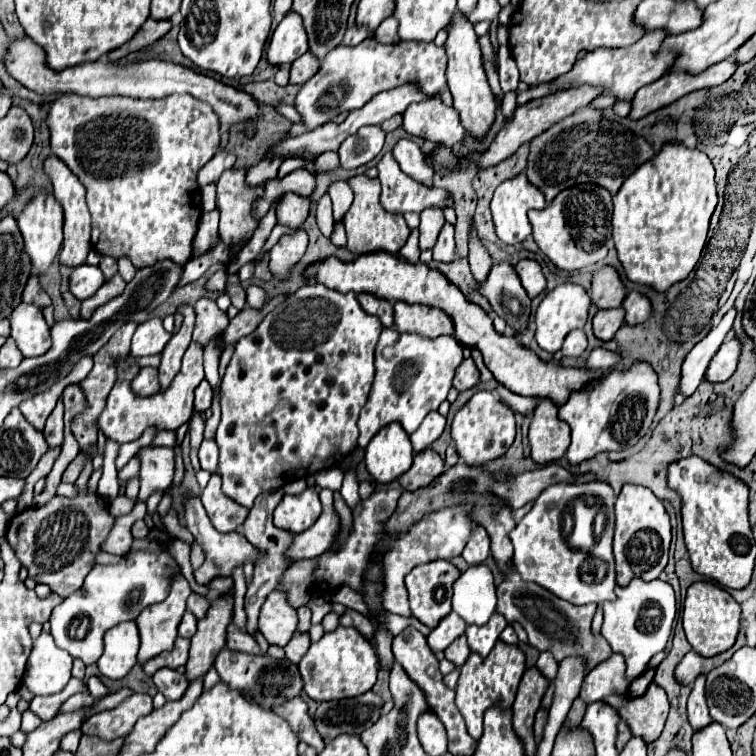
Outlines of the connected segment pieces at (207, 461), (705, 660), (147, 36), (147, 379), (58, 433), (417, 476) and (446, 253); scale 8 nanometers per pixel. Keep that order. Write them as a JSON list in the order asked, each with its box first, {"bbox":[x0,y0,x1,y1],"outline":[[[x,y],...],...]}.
[{"bbox":[198,439,218,471],"outline":[[[204,439],[200,451],[198,451],[198,457],[200,457],[200,465],[202,469],[208,469],[208,471],[216,471],[218,469],[218,445],[214,439]]]},{"bbox":[676,629,746,685],"outline":[[[740,629],[736,643],[734,643],[728,651],[724,651],[724,653],[720,653],[720,655],[716,655],[716,657],[700,657],[698,653],[690,651],[690,653],[678,663],[678,667],[676,667],[676,679],[678,679],[680,683],[690,685],[700,673],[710,673],[716,665],[722,665],[722,663],[724,663],[728,657],[732,657],[732,653],[734,653],[736,649],[740,649],[742,645],[746,645],[746,631],[744,631],[744,629]]]},{"bbox":[108,17,172,61],"outline":[[[148,17],[146,23],[138,29],[138,33],[126,45],[122,45],[120,49],[114,49],[112,53],[108,53],[108,59],[110,61],[116,61],[116,59],[124,57],[126,53],[132,53],[132,51],[138,51],[138,49],[142,49],[146,45],[152,45],[156,39],[160,39],[162,35],[166,35],[170,31],[170,27],[172,27],[172,21],[170,19],[156,21],[156,19]]]},{"bbox":[132,367,160,397],"outline":[[[142,367],[136,377],[132,379],[132,391],[140,397],[148,397],[148,395],[154,395],[160,391],[160,385],[158,385],[158,369],[154,367]]]},{"bbox":[44,397,64,445],"outline":[[[62,397],[58,399],[54,411],[50,413],[48,421],[46,421],[46,427],[44,427],[44,435],[48,439],[50,445],[62,445],[62,415],[64,415],[64,403],[62,403]]]},{"bbox":[398,449,444,491],"outline":[[[424,449],[414,455],[414,465],[398,481],[406,491],[416,491],[430,485],[444,471],[444,461],[434,449]]]},{"bbox":[432,223,456,263],"outline":[[[444,223],[444,227],[440,229],[440,235],[436,239],[436,245],[432,247],[433,259],[448,263],[454,259],[456,252],[454,225]]]}]

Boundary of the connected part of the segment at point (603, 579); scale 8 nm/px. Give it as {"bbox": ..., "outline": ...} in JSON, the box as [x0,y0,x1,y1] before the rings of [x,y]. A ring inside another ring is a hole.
{"bbox":[512,481,616,605],"outline":[[[590,481],[590,483],[556,483],[540,493],[540,497],[534,501],[534,507],[530,513],[516,523],[516,529],[512,531],[512,543],[514,543],[514,569],[524,581],[532,581],[542,585],[544,589],[550,589],[554,595],[564,597],[566,601],[574,605],[582,603],[604,603],[614,597],[614,555],[612,555],[612,533],[615,529],[614,506],[616,495],[614,489],[606,481]],[[578,495],[592,495],[600,497],[604,503],[604,515],[606,515],[606,531],[600,535],[590,551],[578,551],[572,549],[564,535],[562,535],[562,511],[568,505],[570,499]]]}

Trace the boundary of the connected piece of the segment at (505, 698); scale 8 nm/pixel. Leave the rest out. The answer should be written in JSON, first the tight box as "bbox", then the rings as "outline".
{"bbox":[456,639,526,739],"outline":[[[502,639],[496,641],[496,645],[488,657],[480,657],[474,651],[470,653],[466,663],[460,667],[460,679],[456,685],[456,705],[458,705],[460,713],[464,715],[468,733],[474,739],[480,739],[482,715],[490,705],[494,705],[498,701],[506,707],[512,705],[524,669],[526,669],[526,655],[520,649],[520,645],[504,645]]]}

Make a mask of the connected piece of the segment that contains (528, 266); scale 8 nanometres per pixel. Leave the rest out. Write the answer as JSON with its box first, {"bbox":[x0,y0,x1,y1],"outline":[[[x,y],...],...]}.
{"bbox":[514,259,546,297],"outline":[[[522,259],[522,261],[518,261],[518,265],[514,269],[516,269],[528,297],[536,297],[538,293],[542,293],[546,289],[546,277],[544,277],[538,261]]]}

